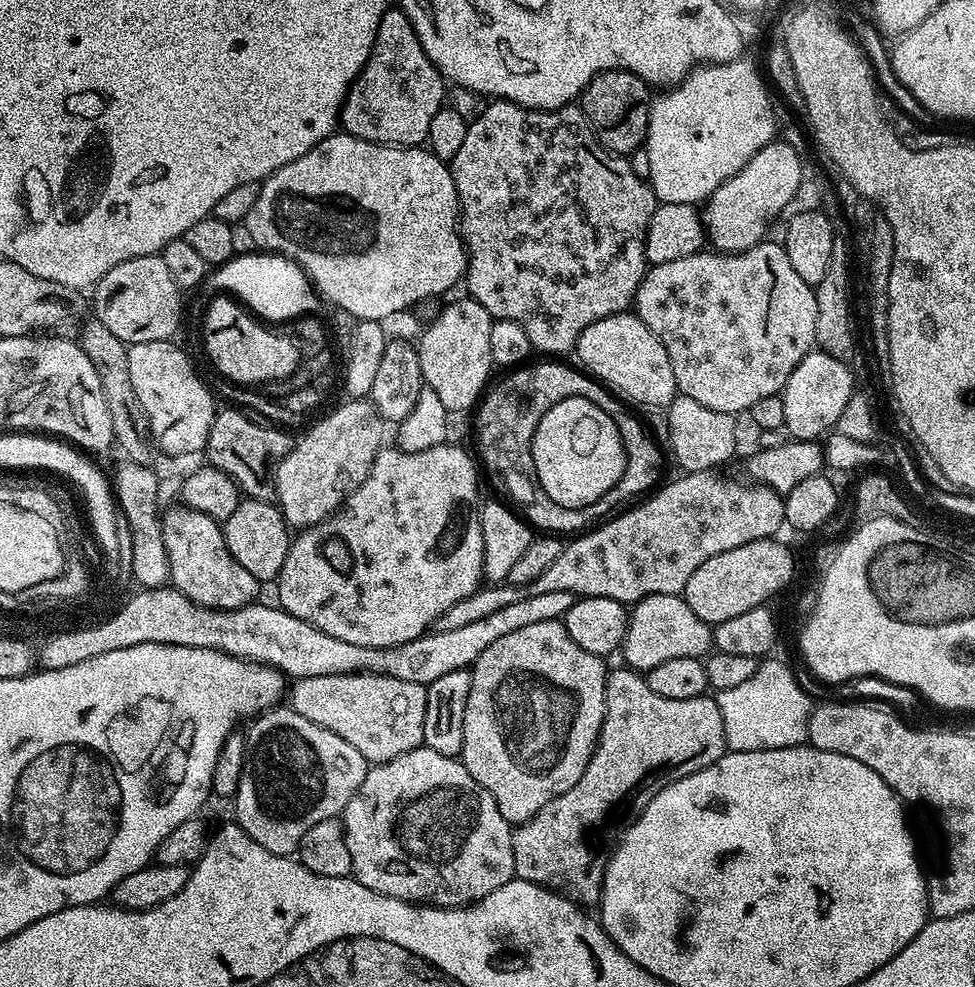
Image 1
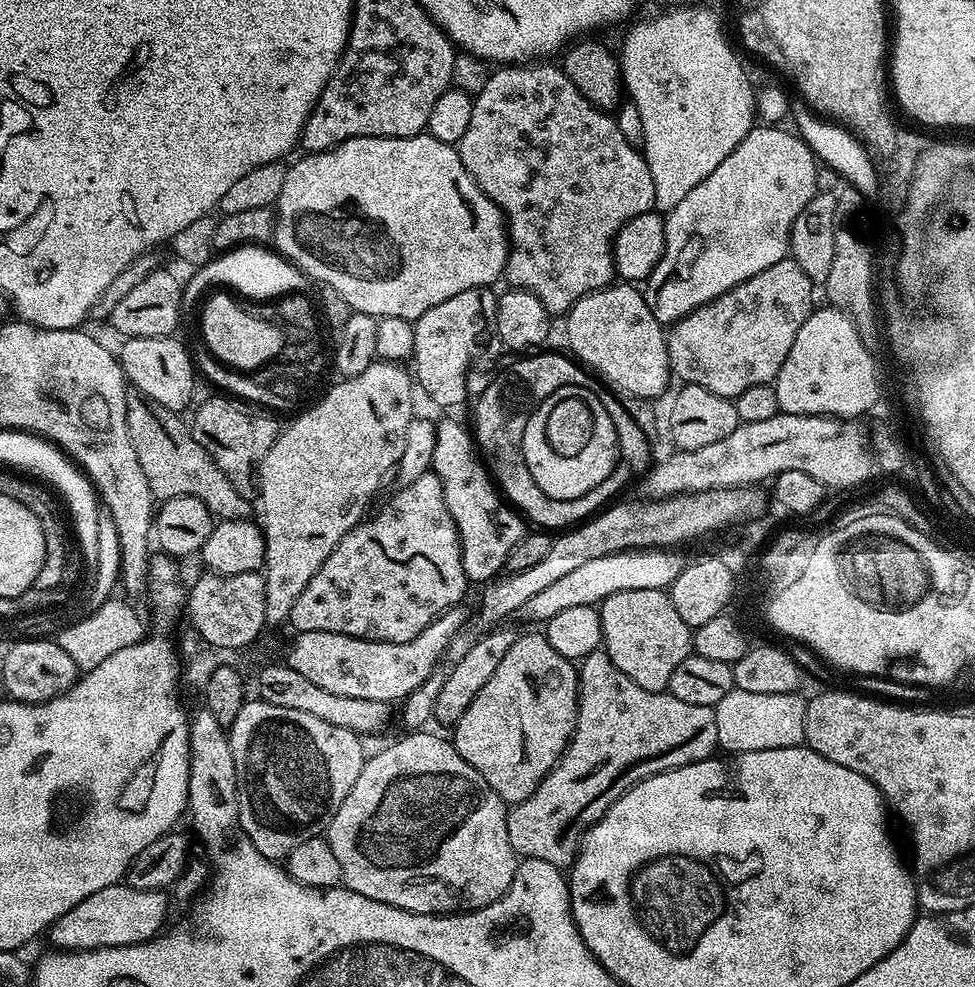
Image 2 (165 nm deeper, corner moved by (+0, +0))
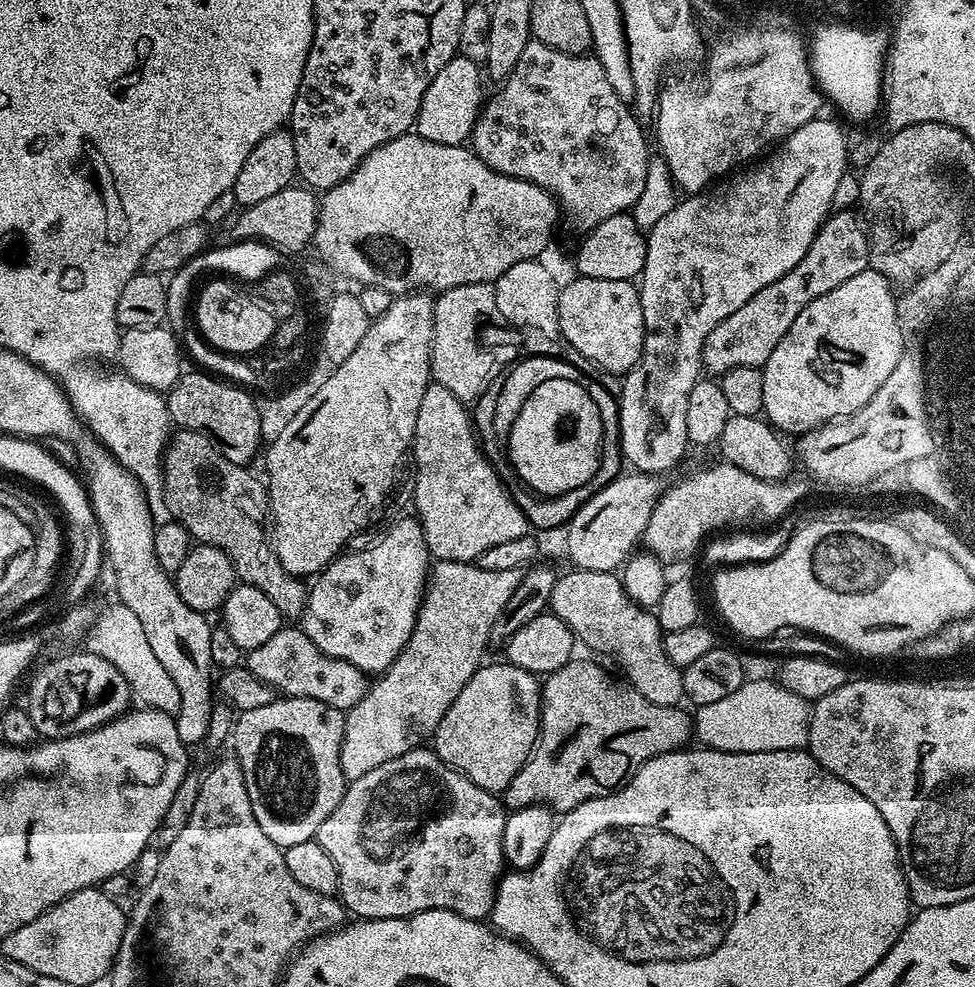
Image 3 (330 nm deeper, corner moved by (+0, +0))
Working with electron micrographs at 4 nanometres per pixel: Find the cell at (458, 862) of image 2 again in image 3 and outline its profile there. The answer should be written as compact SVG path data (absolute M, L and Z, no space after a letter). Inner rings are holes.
M421 746L412 748L398 758L390 758L390 762L382 762L382 766L374 766L374 770L370 770L370 774L362 774L362 778L351 781L344 789L342 802L338 802L338 806L334 806L334 814L330 814L330 818L326 818L326 822L322 822L322 826L317 830L314 838L322 846L322 850L326 850L326 854L330 854L334 866L338 866L338 882L340 883L338 896L345 909L353 917L362 920L402 918L437 908L438 910L450 910L467 920L483 921L491 913L496 903L496 885L500 883L502 873L506 868L504 847L502 846L505 815L506 809L499 795L482 790L482 786L474 786L474 782L470 782L470 778L466 778L448 764L443 764L435 750L428 746Z

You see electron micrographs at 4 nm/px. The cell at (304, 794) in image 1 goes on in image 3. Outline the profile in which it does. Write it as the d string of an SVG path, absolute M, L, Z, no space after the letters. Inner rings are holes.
M284 696L272 700L266 706L258 706L258 710L239 713L232 725L230 748L236 751L233 752L234 759L242 766L242 774L246 778L250 810L254 810L258 826L262 826L270 842L282 849L313 839L322 822L334 814L334 806L342 802L346 787L340 761L344 718L345 713L341 709L326 706L326 702L301 696Z

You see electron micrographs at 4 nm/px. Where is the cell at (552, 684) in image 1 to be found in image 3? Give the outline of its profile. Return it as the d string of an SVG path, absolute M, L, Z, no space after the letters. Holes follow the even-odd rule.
M501 662L501 664L485 663L462 686L462 694L454 698L450 710L438 722L434 733L434 750L443 764L448 764L454 770L458 770L474 786L482 786L482 790L493 794L502 794L506 786L522 770L522 766L532 757L532 751L536 748L536 742L540 739L540 690L542 684L537 673L527 672L518 666Z

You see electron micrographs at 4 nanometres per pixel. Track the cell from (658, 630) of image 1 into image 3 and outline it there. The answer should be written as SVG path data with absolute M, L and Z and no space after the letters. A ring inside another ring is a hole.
M576 568L557 579L550 611L570 626L581 645L605 652L620 663L623 679L654 706L677 707L685 699L684 674L666 658L664 631L655 615L628 597L623 579L616 572Z

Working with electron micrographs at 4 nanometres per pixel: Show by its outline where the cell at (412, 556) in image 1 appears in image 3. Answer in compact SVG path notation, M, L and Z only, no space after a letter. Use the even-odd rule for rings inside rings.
M398 521L377 544L345 551L311 581L302 617L306 638L322 654L350 662L369 674L382 674L396 661L414 630L429 571L430 557L420 521Z

